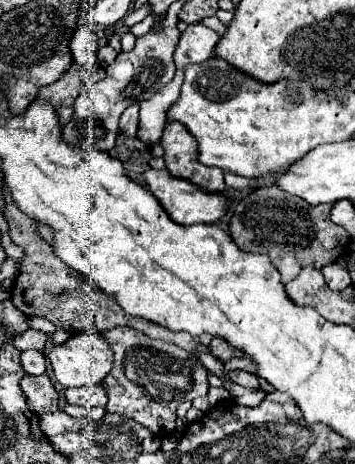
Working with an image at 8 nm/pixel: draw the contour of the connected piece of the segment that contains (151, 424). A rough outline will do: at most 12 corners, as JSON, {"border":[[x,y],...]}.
{"border":[[133,328],[103,336],[115,354],[107,412],[157,438],[177,406],[207,396],[193,352]]}

